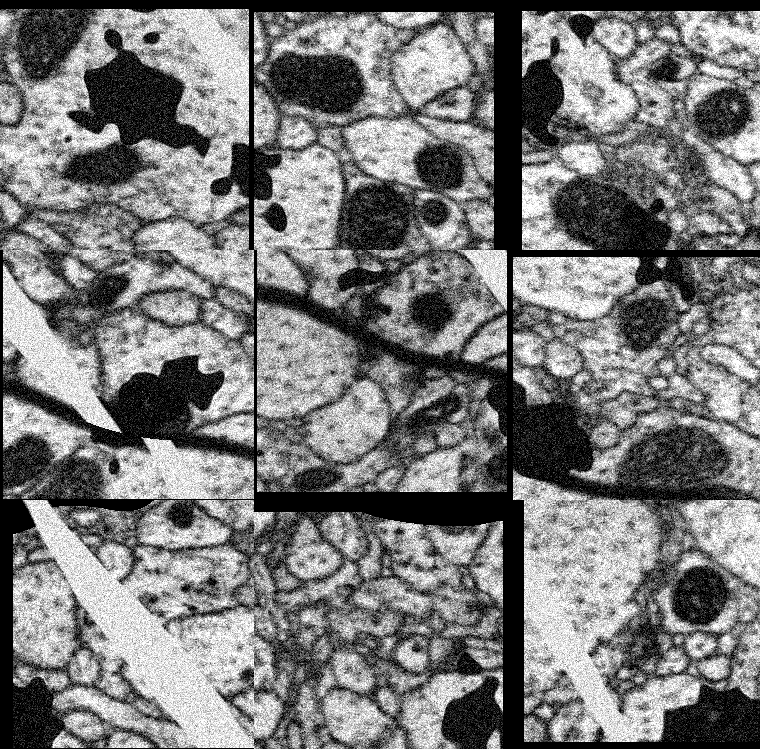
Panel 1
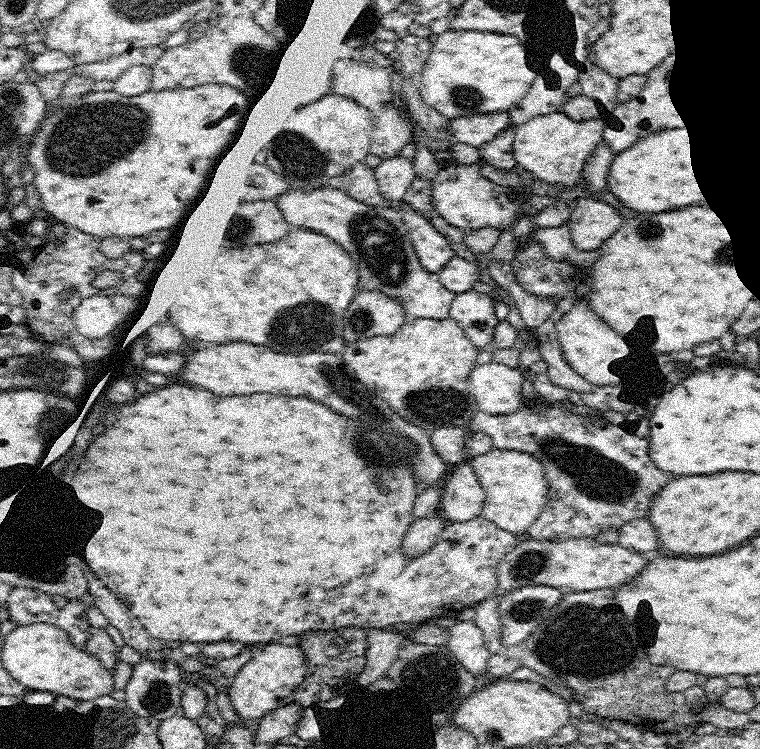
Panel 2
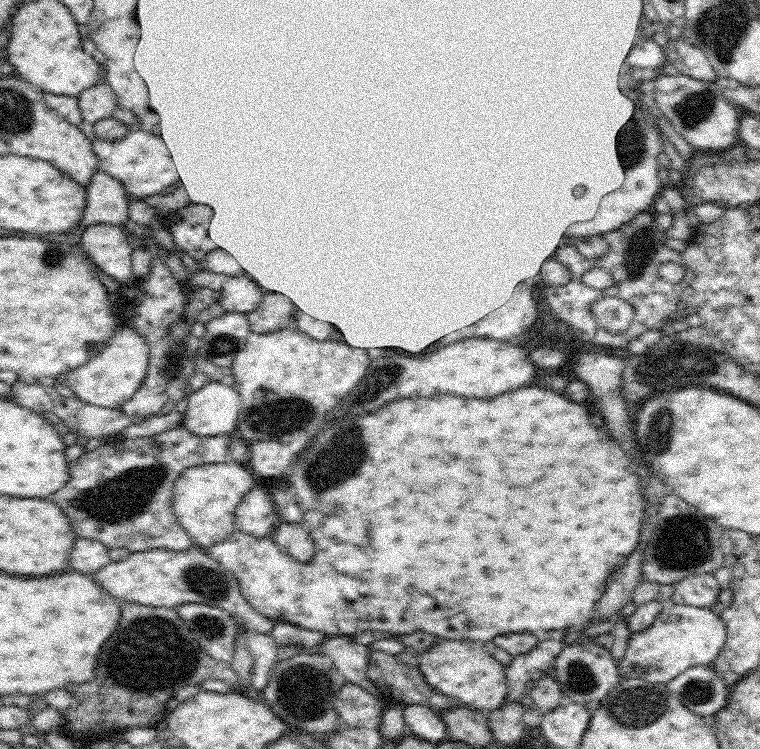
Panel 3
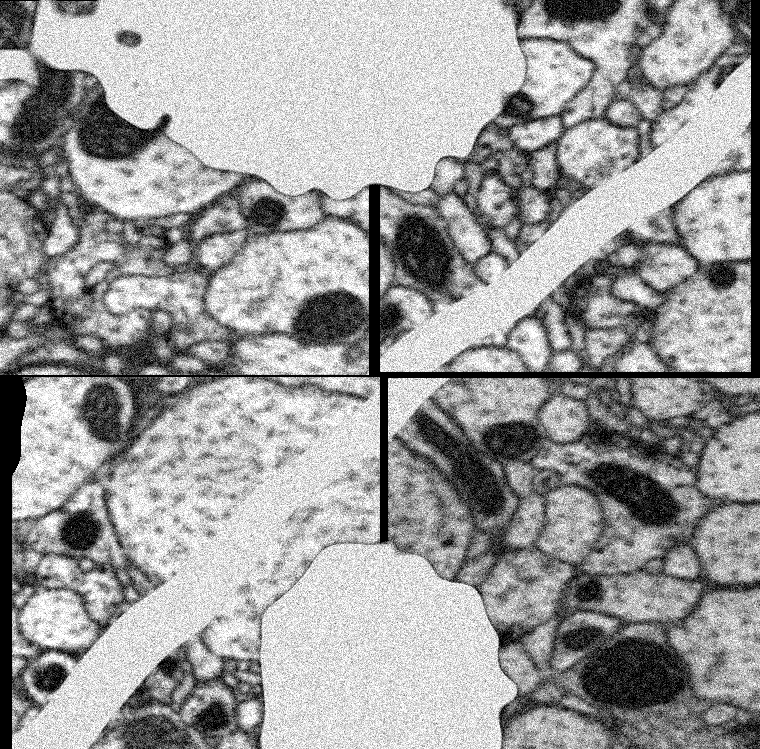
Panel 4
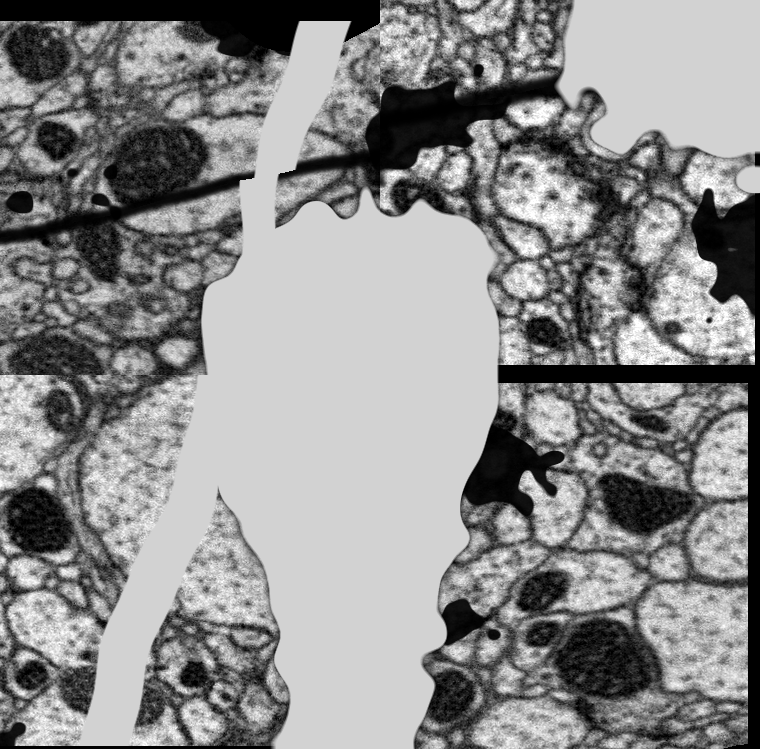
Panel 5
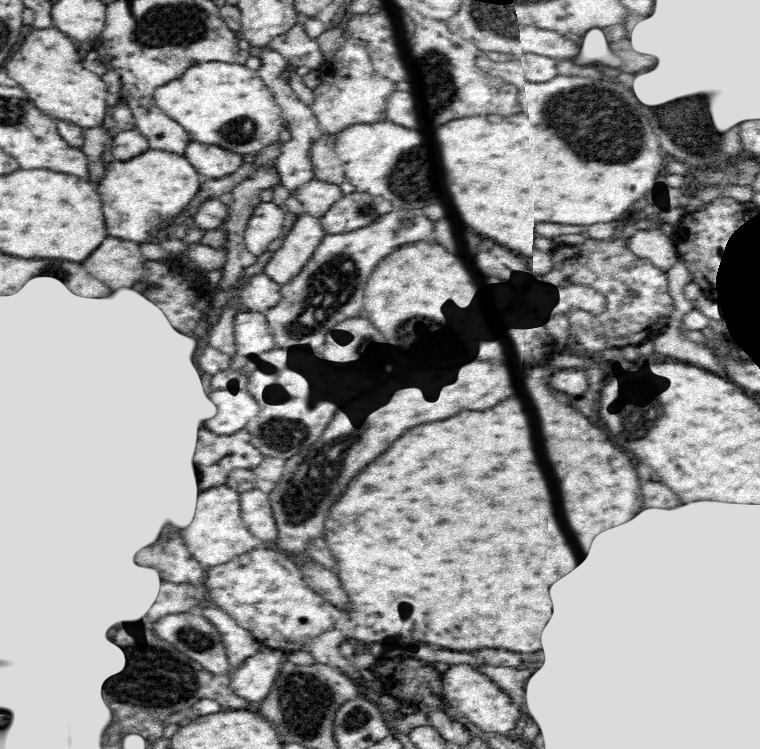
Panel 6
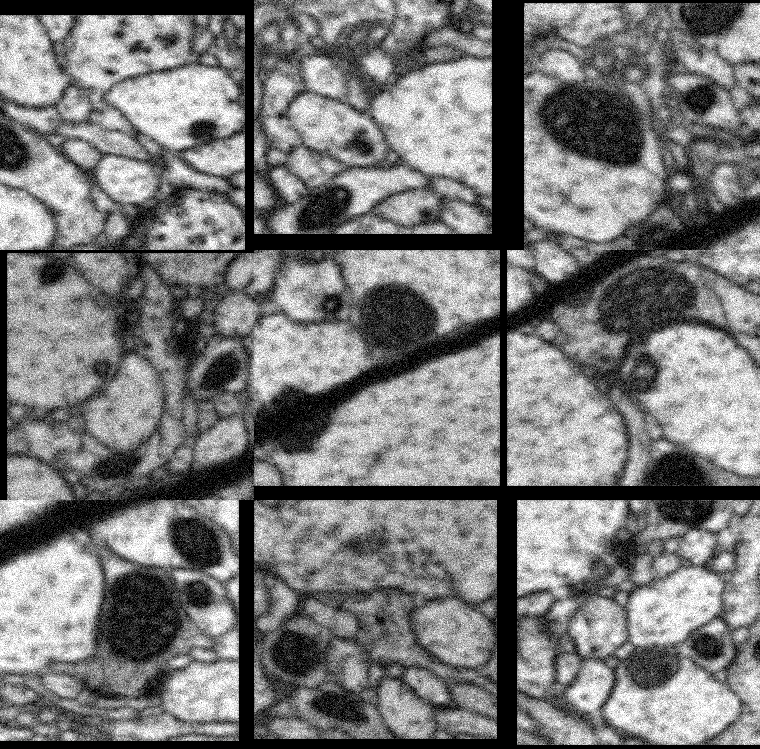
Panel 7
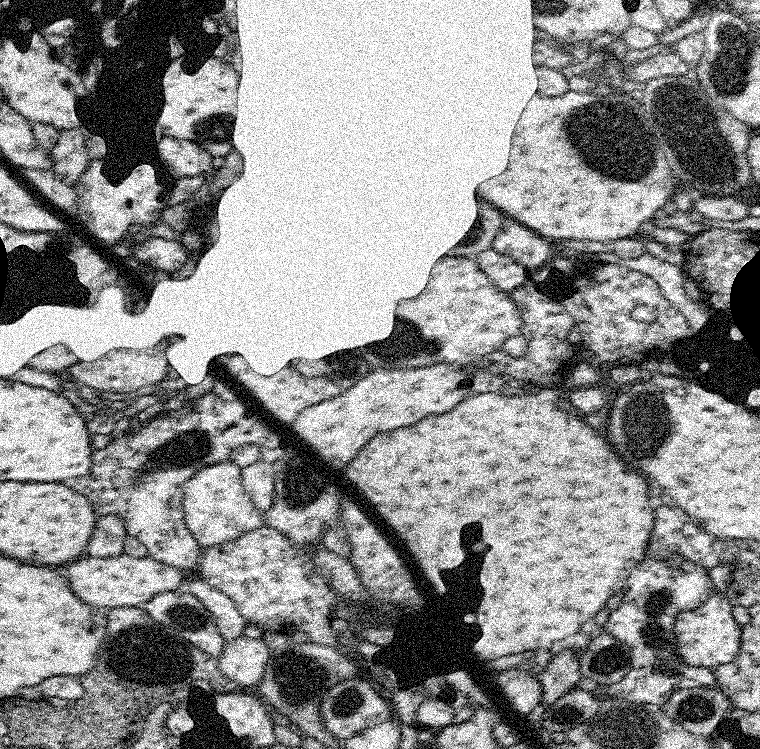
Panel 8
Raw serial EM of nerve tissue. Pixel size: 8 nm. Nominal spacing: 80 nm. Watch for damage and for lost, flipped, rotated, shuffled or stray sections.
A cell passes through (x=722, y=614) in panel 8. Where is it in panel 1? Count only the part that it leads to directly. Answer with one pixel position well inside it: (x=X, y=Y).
(x=657, y=712)

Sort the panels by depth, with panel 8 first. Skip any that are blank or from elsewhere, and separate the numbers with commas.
8, 6, 4, 2, 3, 5, 7, 1

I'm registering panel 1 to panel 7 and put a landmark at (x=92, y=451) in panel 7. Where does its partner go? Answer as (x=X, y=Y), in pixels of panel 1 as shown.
(x=305, y=460)

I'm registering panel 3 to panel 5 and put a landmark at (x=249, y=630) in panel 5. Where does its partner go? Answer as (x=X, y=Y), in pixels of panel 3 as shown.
(x=522, y=633)

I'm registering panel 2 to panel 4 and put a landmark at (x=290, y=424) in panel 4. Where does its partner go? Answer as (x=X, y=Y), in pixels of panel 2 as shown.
(x=241, y=432)

